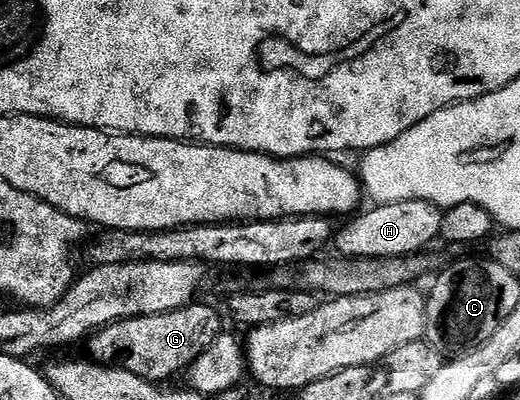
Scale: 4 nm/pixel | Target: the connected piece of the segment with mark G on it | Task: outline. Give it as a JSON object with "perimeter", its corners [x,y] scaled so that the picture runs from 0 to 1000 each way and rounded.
{"perimeter":[[[385,763],[352,765],[346,775],[304,790],[244,795],[187,825],[173,845],[175,903],[194,905],[200,915],[233,915],[237,925],[258,930],[258,940],[273,940],[273,950],[302,960],[321,958],[321,945],[337,935],[352,938],[427,833],[421,780],[408,765]]]}

